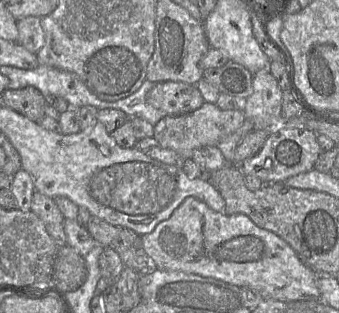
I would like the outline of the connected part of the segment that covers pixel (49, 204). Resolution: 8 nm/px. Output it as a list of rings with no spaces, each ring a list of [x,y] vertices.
[[[35,190],[32,197],[31,211],[41,219],[48,234],[58,247],[67,245],[67,235],[64,230],[65,217],[53,198]]]

